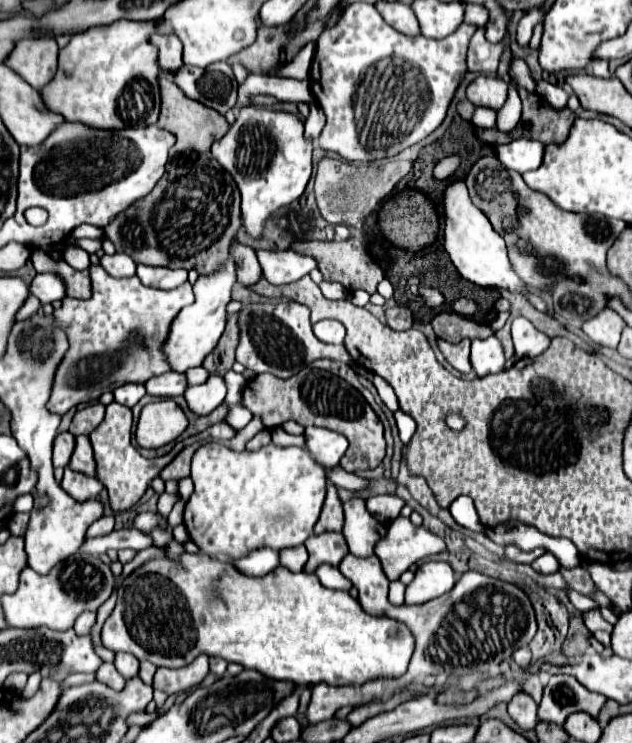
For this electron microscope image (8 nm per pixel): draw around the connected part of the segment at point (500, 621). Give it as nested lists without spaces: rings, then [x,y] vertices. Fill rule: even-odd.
[[[352,498],[344,502],[344,516],[346,516],[346,524],[342,530],[344,536],[338,532],[326,532],[320,536],[312,534],[304,542],[310,554],[304,570],[314,574],[314,570],[320,564],[330,564],[330,566],[340,564],[338,570],[358,588],[358,600],[362,608],[370,614],[404,622],[414,634],[416,646],[414,646],[412,662],[406,674],[402,674],[400,678],[374,678],[372,682],[366,680],[362,686],[330,686],[326,682],[318,682],[318,686],[314,686],[312,690],[312,700],[308,706],[308,718],[312,724],[330,720],[334,712],[342,706],[358,706],[374,698],[388,700],[394,692],[408,686],[408,682],[414,682],[414,678],[418,676],[438,676],[442,672],[458,678],[470,674],[484,674],[490,668],[500,666],[502,660],[508,660],[518,648],[530,644],[530,640],[534,638],[536,618],[528,596],[518,586],[484,576],[480,572],[462,574],[450,592],[446,592],[440,598],[434,598],[432,602],[401,606],[391,604],[388,600],[390,581],[382,572],[382,564],[378,562],[378,558],[372,556],[378,540],[386,534],[384,524],[378,522],[368,512],[366,502],[362,498]],[[356,556],[370,556],[370,558],[356,558]],[[428,636],[430,636],[430,648],[428,648]]]

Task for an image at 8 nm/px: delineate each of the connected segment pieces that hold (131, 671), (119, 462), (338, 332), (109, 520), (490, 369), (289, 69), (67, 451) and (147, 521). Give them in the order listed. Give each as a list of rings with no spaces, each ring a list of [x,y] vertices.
[[[116,652],[114,666],[116,666],[116,670],[118,670],[124,678],[134,678],[134,676],[138,674],[138,658],[134,658],[134,654]]]
[[[112,402],[106,406],[106,416],[104,420],[98,424],[98,428],[90,434],[90,442],[92,442],[92,448],[94,448],[94,460],[96,460],[96,478],[106,486],[108,490],[108,496],[110,496],[110,506],[114,512],[120,512],[120,510],[128,510],[132,508],[140,498],[142,494],[146,492],[146,488],[150,486],[152,478],[156,478],[162,470],[162,466],[166,466],[170,462],[170,458],[174,458],[174,454],[178,454],[178,450],[182,450],[182,446],[190,444],[190,442],[200,442],[200,440],[228,440],[232,438],[236,432],[232,426],[228,426],[226,422],[216,422],[212,424],[210,428],[206,428],[204,432],[188,438],[188,440],[182,440],[182,442],[176,442],[176,446],[172,448],[170,454],[164,454],[160,458],[142,458],[136,448],[130,444],[130,430],[132,430],[132,412],[130,408],[126,406],[120,406],[118,402]]]
[[[322,320],[322,322],[316,322],[312,326],[314,334],[322,340],[322,342],[330,342],[330,344],[342,344],[344,342],[344,326],[336,320]]]
[[[102,516],[98,518],[88,530],[86,530],[86,536],[92,538],[92,536],[106,536],[114,530],[114,516]]]
[[[488,336],[484,340],[476,338],[472,342],[472,352],[470,352],[470,364],[472,370],[478,376],[486,376],[486,374],[496,374],[504,370],[504,350],[502,344],[498,342],[496,336]]]
[[[314,42],[306,44],[290,64],[286,64],[284,68],[280,68],[280,70],[276,72],[276,76],[280,76],[280,78],[306,80],[308,74],[310,74],[310,62],[312,62],[312,56],[314,56],[314,48],[316,48]]]
[[[58,432],[58,436],[54,438],[54,448],[52,448],[54,466],[66,468],[70,462],[72,450],[74,450],[74,436],[70,432]]]
[[[142,512],[138,518],[136,518],[136,522],[134,522],[134,526],[138,528],[138,530],[142,530],[142,532],[146,532],[146,534],[150,534],[150,530],[154,528],[154,526],[164,526],[166,524],[166,518],[162,518],[160,514],[152,514],[152,512]]]

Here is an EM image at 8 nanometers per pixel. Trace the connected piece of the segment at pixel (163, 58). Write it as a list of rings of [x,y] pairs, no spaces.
[[[154,32],[150,34],[150,44],[158,48],[158,64],[164,72],[178,70],[178,66],[182,66],[182,42],[174,32],[170,34]]]

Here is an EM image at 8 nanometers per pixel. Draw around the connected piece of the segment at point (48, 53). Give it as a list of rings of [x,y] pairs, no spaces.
[[[22,38],[6,58],[16,74],[20,74],[32,88],[42,90],[58,66],[58,44],[54,38]]]

